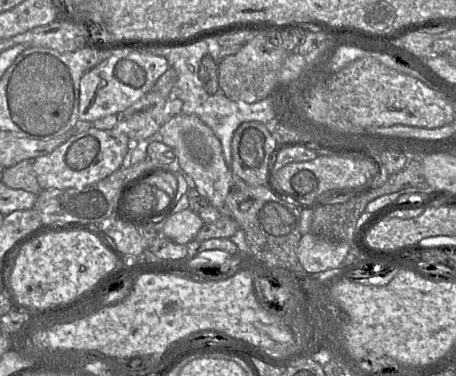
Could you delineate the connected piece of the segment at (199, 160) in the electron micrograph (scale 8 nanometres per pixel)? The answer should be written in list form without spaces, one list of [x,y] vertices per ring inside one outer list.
[[[180,114],[171,117],[159,130],[161,141],[171,147],[176,155],[176,168],[187,177],[188,189],[196,188],[209,204],[219,210],[222,215],[229,215],[226,197],[232,186],[233,172],[226,165],[222,145],[213,131],[195,115]]]

